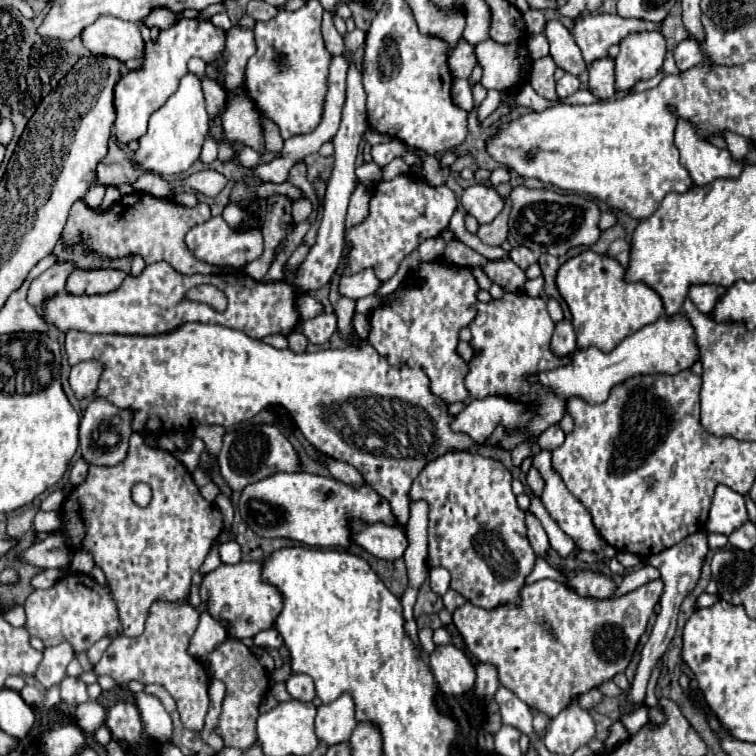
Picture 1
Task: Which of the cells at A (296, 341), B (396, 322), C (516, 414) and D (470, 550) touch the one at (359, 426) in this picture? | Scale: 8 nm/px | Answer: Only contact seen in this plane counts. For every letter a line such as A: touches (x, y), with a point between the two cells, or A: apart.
A: touches (295, 351)
B: touches (410, 364)
C: touches (462, 431)
D: touches (431, 462)

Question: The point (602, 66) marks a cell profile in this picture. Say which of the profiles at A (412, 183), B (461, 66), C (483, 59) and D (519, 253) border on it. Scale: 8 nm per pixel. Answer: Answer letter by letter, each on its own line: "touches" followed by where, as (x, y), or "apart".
A: apart
B: apart
C: apart
D: apart

